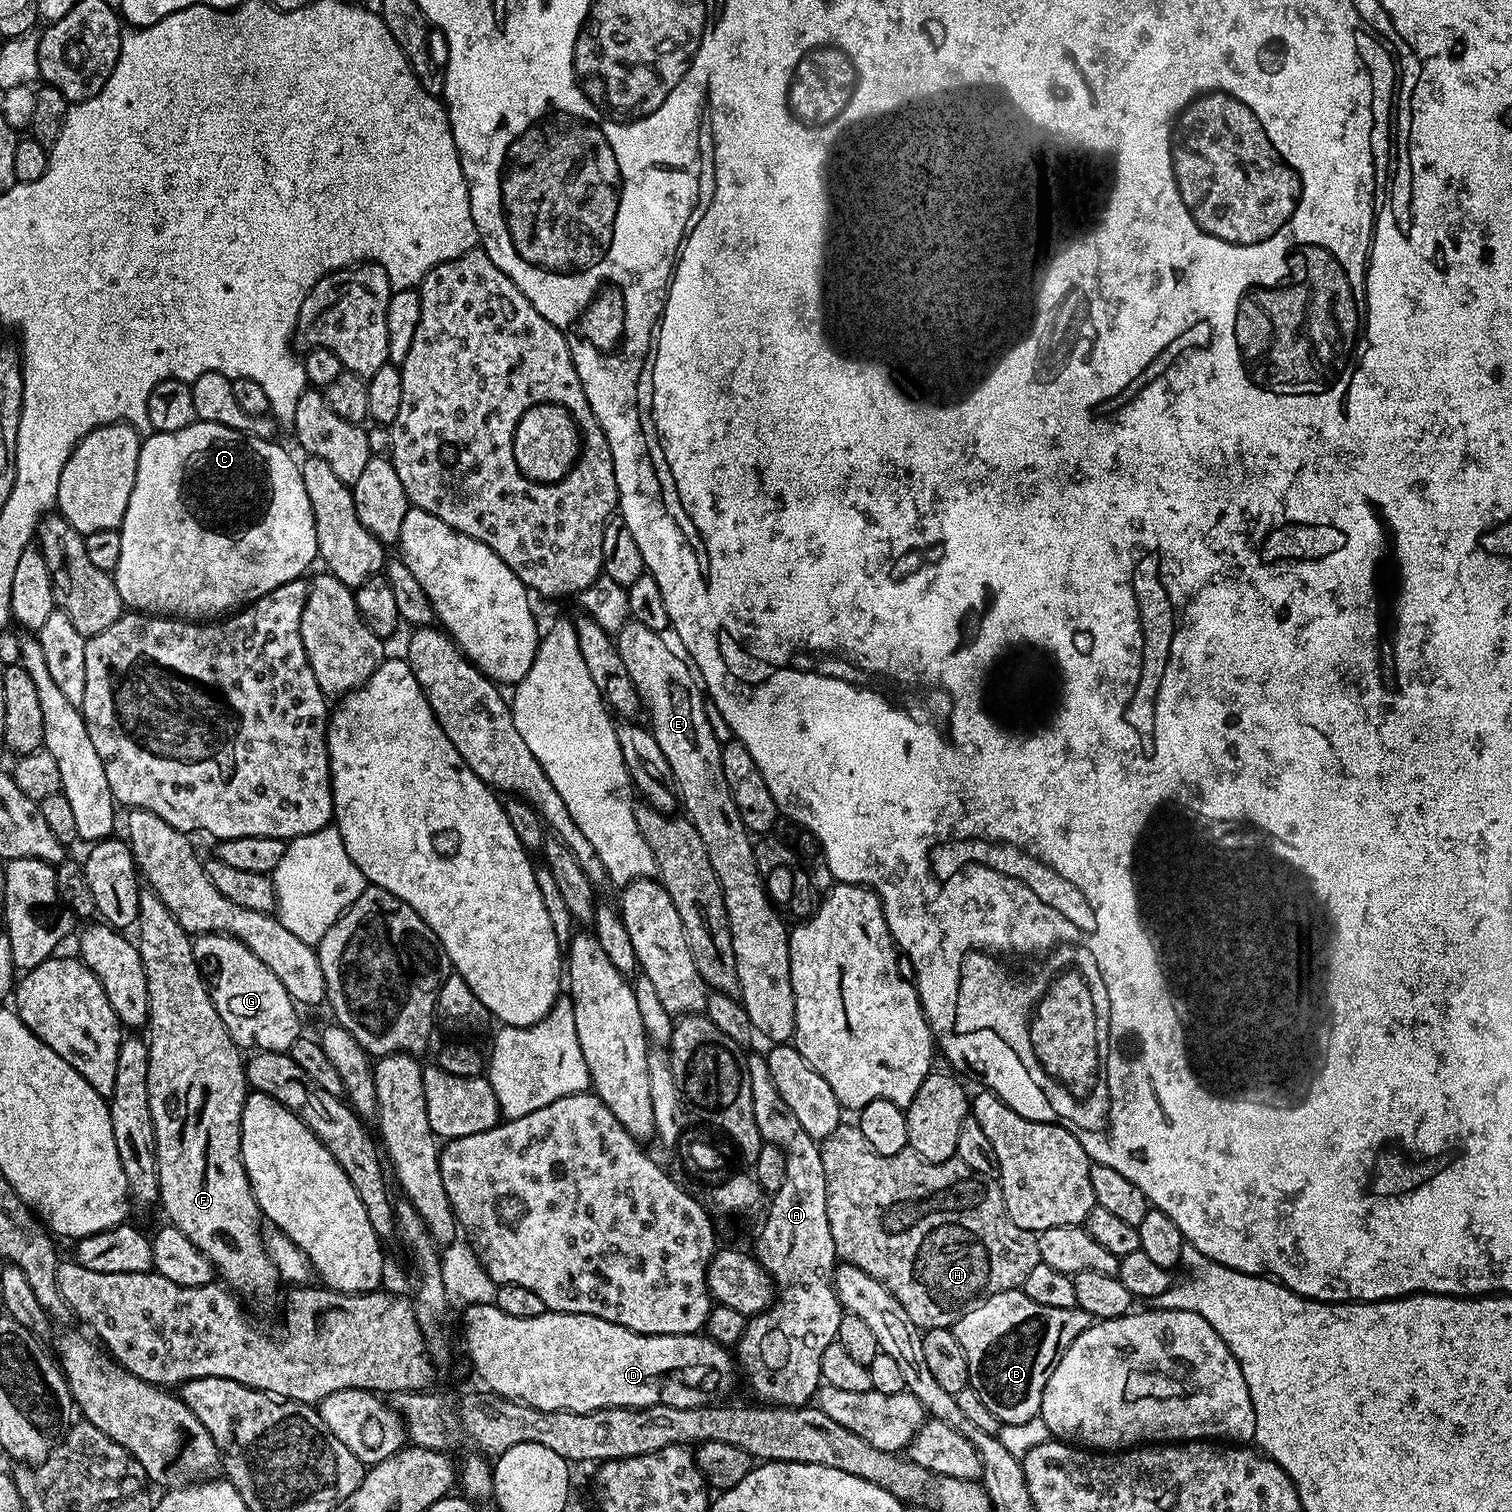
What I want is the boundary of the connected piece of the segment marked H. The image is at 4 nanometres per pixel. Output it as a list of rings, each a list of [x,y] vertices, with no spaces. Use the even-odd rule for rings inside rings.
[[[842,1122],[836,1127],[834,1134],[830,1134],[820,1144],[820,1168],[826,1170],[826,1182],[828,1183],[826,1186],[826,1218],[830,1218],[830,1234],[834,1238],[837,1257],[845,1264],[853,1264],[866,1270],[866,1274],[870,1274],[870,1278],[882,1282],[882,1286],[886,1286],[886,1290],[890,1290],[890,1294],[894,1294],[894,1298],[898,1298],[902,1310],[906,1310],[906,1314],[910,1314],[910,1322],[914,1322],[916,1327],[921,1330],[952,1328],[972,1305],[979,1304],[999,1292],[1023,1289],[1030,1270],[1034,1270],[1034,1266],[1040,1264],[1037,1233],[1022,1230],[1022,1226],[1018,1226],[1010,1218],[1010,1214],[1006,1210],[1006,1202],[1002,1198],[999,1179],[983,1176],[970,1170],[970,1166],[966,1166],[966,1162],[955,1158],[946,1162],[930,1162],[923,1160],[918,1153],[911,1150],[883,1156],[873,1150],[870,1142],[866,1142],[859,1126],[855,1123]]]

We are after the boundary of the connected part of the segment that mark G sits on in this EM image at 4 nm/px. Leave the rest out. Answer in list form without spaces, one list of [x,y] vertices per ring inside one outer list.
[[[206,932],[197,935],[192,942],[194,958],[200,965],[208,993],[232,1036],[241,1049],[257,1052],[288,1052],[295,1040],[302,1035],[298,1005],[278,982],[278,978],[238,938],[222,932]]]

